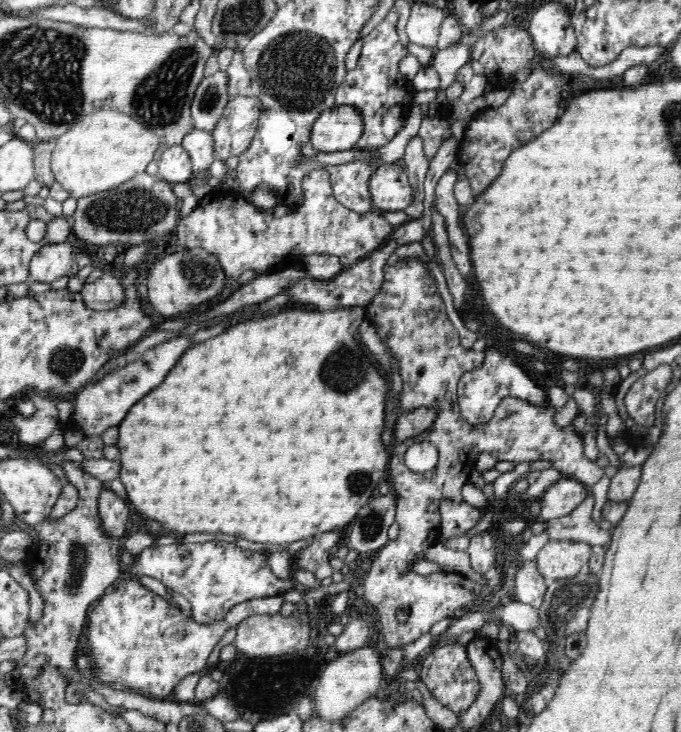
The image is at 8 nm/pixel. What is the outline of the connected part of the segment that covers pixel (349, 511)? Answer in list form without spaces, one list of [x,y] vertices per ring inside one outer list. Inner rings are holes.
[[[306,307],[300,308],[288,308],[287,311],[280,310],[278,314],[267,317],[253,317],[250,319],[241,319],[234,321],[224,332],[212,337],[200,343],[196,343],[194,346],[190,346],[182,358],[180,358],[178,364],[170,369],[170,373],[165,377],[162,385],[159,385],[156,390],[152,390],[150,394],[146,394],[142,400],[138,401],[129,412],[126,414],[126,418],[122,420],[120,426],[118,426],[118,441],[115,444],[118,447],[120,456],[118,457],[120,463],[119,478],[122,484],[126,486],[126,493],[128,493],[127,500],[136,506],[135,511],[143,518],[148,520],[154,520],[162,526],[163,530],[168,532],[174,532],[177,536],[184,536],[184,534],[202,534],[202,532],[220,532],[220,534],[230,534],[230,536],[240,536],[244,540],[250,542],[259,542],[260,544],[292,544],[296,540],[310,540],[315,534],[325,533],[328,531],[340,530],[343,526],[349,523],[356,512],[362,508],[366,503],[371,500],[374,489],[378,486],[380,480],[384,480],[384,474],[386,472],[386,448],[382,446],[382,440],[380,440],[380,434],[382,434],[382,428],[384,428],[384,402],[386,402],[386,392],[388,392],[389,384],[388,379],[378,374],[376,366],[370,362],[370,352],[361,342],[358,336],[358,326],[362,324],[365,319],[365,307],[344,307],[338,308],[338,310],[315,310],[313,308]]]

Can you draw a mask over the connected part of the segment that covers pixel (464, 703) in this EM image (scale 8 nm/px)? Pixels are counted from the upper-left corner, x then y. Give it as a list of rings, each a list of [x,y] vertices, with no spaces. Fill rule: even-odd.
[[[446,645],[427,652],[419,674],[427,689],[436,696],[435,699],[458,716],[474,704],[480,690],[475,668],[466,654],[466,645]]]

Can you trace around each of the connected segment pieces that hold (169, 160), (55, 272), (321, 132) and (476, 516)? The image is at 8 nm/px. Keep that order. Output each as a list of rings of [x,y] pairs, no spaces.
[[[180,144],[160,152],[158,174],[168,183],[187,183],[192,174],[192,160]]]
[[[66,241],[60,244],[43,246],[31,258],[29,280],[51,283],[58,280],[60,276],[70,274],[75,254],[74,246]]]
[[[335,105],[314,121],[309,144],[324,153],[350,151],[356,148],[363,132],[364,123],[357,108]]]
[[[442,500],[439,511],[442,517],[439,527],[440,542],[474,528],[482,516],[482,509],[470,506],[466,502],[456,503],[450,500]]]

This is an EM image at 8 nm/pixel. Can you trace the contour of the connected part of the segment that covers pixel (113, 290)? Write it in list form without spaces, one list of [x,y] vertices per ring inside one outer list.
[[[108,271],[102,272],[102,276],[95,282],[85,283],[80,292],[86,306],[92,310],[110,310],[125,301],[124,287]]]

